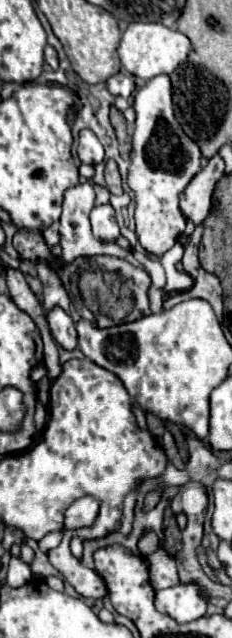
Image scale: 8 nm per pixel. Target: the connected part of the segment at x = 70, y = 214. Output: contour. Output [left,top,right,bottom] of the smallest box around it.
[59,182,125,268]

